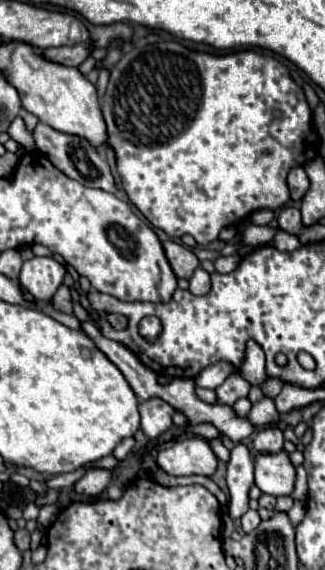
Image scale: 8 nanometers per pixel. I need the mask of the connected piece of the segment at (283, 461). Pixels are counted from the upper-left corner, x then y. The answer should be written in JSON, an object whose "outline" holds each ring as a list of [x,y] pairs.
{"outline":[[[287,451],[277,455],[255,455],[255,485],[269,495],[291,495],[295,483],[295,467]]]}

